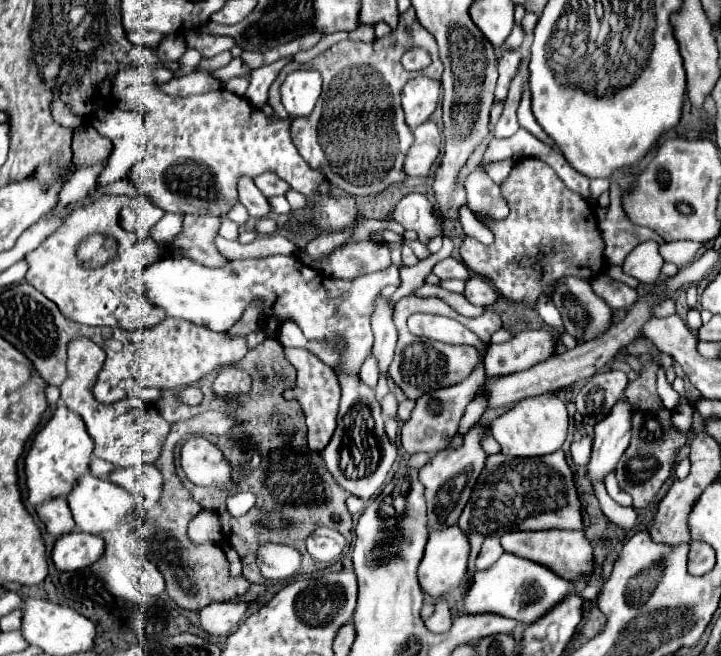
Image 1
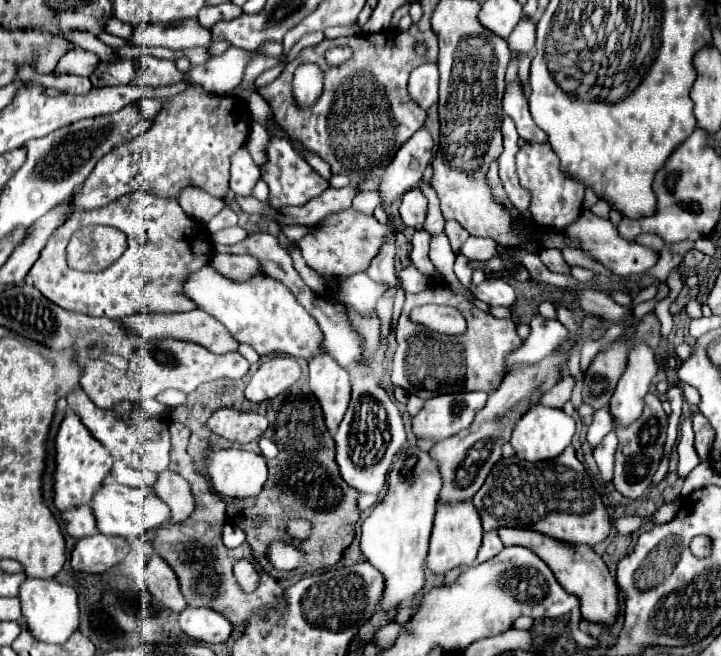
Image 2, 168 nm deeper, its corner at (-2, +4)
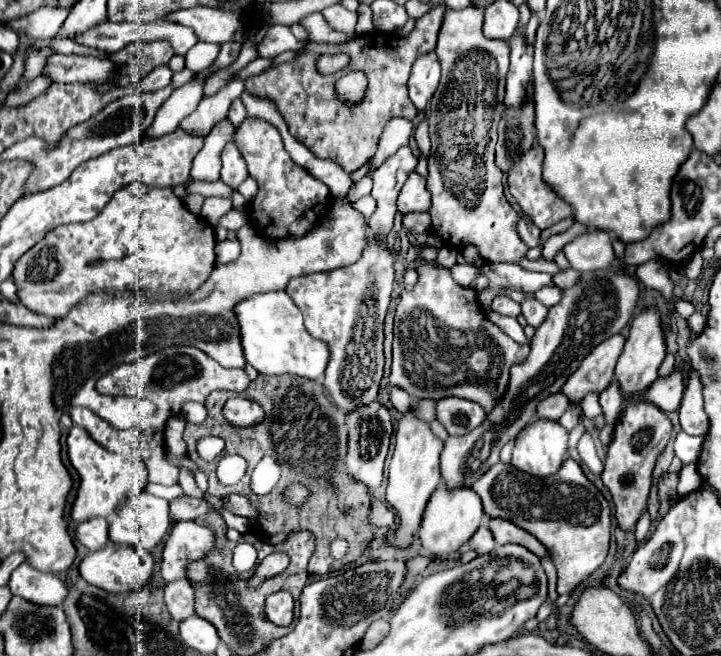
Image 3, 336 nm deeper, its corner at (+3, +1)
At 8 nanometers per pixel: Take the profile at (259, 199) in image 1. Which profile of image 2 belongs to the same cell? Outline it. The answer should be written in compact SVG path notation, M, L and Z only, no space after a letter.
M240 147L234 157L230 157L230 189L236 195L250 195L252 187L260 179L260 169L250 157L246 147Z

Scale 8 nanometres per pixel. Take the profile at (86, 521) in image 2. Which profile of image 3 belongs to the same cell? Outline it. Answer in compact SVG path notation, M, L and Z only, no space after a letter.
M101 516L97 518L89 518L85 522L79 522L77 528L75 528L75 538L87 548L91 546L89 550L97 550L101 546L107 544L109 536L107 536L107 520Z

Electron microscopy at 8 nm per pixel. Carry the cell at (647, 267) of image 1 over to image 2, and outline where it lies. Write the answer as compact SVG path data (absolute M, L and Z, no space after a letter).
M584 211L580 215L580 219L576 223L572 223L570 227L566 227L566 229L544 233L544 247L558 247L558 249L564 249L564 247L580 247L592 259L596 259L598 263L602 263L606 269L610 269L614 275L620 275L620 277L644 273L650 267L654 267L656 261L658 261L658 253L656 251L652 251L648 247L642 247L638 243L628 243L626 239L622 239L618 235L616 227L608 219L596 217L590 211Z

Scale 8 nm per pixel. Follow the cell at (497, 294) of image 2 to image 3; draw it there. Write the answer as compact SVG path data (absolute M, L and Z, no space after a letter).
M497 296L493 300L491 308L499 314L505 314L505 316L519 316L521 314L521 306L517 302L513 302L509 296Z

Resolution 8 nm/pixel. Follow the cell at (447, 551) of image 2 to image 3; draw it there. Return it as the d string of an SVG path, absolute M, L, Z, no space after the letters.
M439 484L423 514L423 524L419 528L421 546L431 558L449 558L477 532L481 520L483 508L475 492L471 492L469 488L457 488L457 492L447 492L445 484Z

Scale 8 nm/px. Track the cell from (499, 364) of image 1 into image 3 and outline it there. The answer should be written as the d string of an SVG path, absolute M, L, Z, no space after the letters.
M527 300L521 304L521 308L523 308L523 316L527 324L533 328L539 328L539 324L543 324L547 318L547 308L537 300Z

